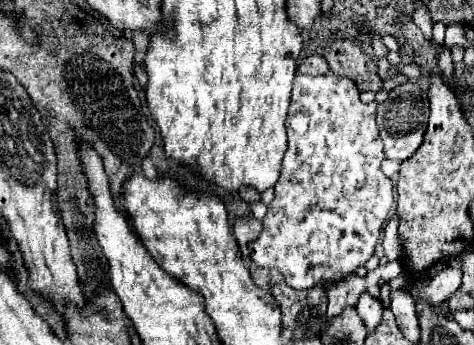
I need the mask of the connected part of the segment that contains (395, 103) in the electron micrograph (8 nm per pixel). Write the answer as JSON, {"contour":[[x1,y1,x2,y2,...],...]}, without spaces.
{"contour":[[404,82,392,88,388,92,388,98,378,106,378,116,376,116,380,138,384,140,386,158,392,158,398,162,408,160,422,144,422,138,428,126,428,116,430,116,430,106,428,106,424,82]]}

